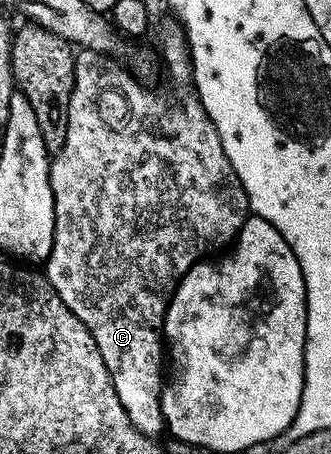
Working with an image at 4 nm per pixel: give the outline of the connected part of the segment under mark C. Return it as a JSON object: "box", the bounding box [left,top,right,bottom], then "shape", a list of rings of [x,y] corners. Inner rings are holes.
{"box":[44,25,249,436],"shape":[[[173,25],[169,31],[169,44],[165,47],[165,63],[169,66],[169,75],[173,83],[181,87],[177,91],[177,103],[168,103],[161,95],[153,91],[144,91],[142,84],[135,78],[132,70],[120,67],[116,58],[104,55],[98,51],[78,50],[73,64],[73,92],[67,109],[67,137],[63,145],[52,156],[49,165],[51,177],[51,193],[55,201],[55,233],[53,248],[47,262],[44,264],[44,274],[48,275],[49,283],[57,290],[59,297],[67,305],[83,325],[95,337],[95,345],[99,345],[99,353],[109,370],[115,393],[127,409],[127,417],[144,435],[160,436],[160,431],[166,430],[165,417],[161,408],[161,389],[163,386],[163,328],[165,325],[165,310],[169,300],[173,298],[173,290],[177,288],[181,278],[193,268],[194,263],[210,253],[220,252],[228,248],[236,240],[245,224],[249,202],[247,193],[235,173],[231,169],[231,161],[227,161],[227,153],[223,153],[223,145],[219,141],[219,133],[215,125],[207,117],[201,100],[195,94],[193,82],[193,63],[189,60],[189,43],[185,40],[185,32],[180,26]]]}

